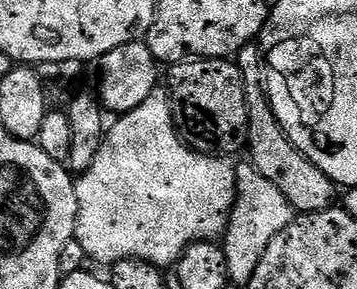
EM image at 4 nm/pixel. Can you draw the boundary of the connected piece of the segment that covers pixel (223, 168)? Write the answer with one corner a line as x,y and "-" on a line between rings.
156,88
137,108
133,108
128,114
120,114
110,123
107,136
101,144
101,152
97,152
97,160
84,174
78,175
75,191
77,192
77,204
79,205
79,215
75,225
74,241
81,244
83,251
87,253
88,259
93,263
107,262
114,264
126,258
140,258
146,262
152,262
154,266
160,268
174,267
179,257
190,248
195,242
210,242
224,237
227,225
230,223
231,210
235,204
235,189
237,180
235,179
236,163
227,156
216,156
208,154
202,149
194,148
190,150
188,143
184,141
179,133
178,126
175,125
175,117
171,111
171,96
166,89

